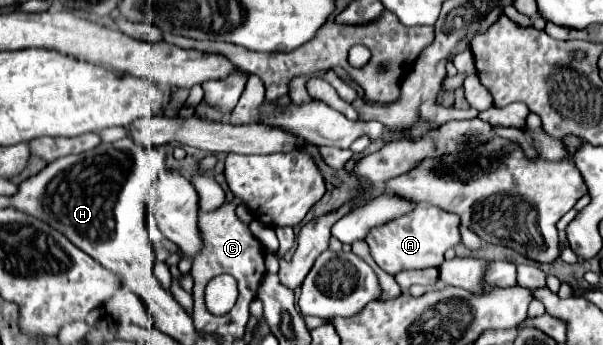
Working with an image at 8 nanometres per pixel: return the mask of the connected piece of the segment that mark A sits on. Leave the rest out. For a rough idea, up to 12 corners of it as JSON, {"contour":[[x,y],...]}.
{"contour":[[432,205],[370,229],[376,265],[396,275],[442,265],[460,217]]}

